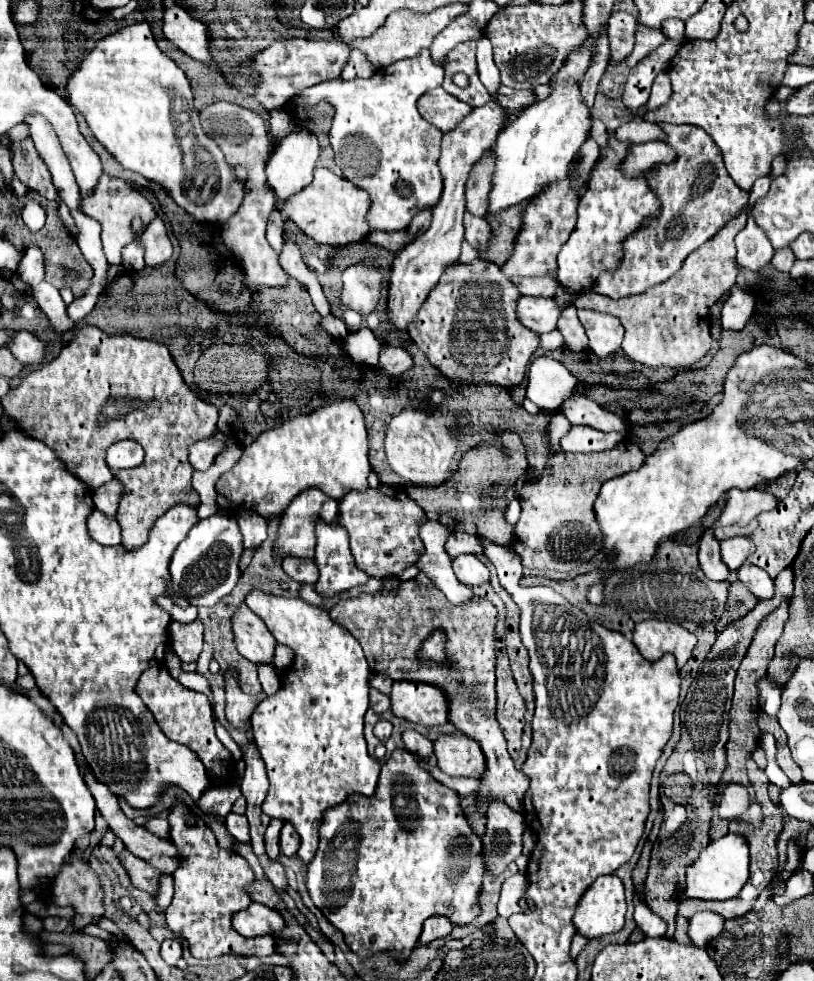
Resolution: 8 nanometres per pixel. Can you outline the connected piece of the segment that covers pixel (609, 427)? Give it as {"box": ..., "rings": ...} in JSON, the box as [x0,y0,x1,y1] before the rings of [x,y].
{"box":[560,391,628,431],"rings":[[[574,391],[568,401],[564,401],[560,411],[572,425],[588,425],[588,427],[604,429],[604,431],[616,431],[616,429],[628,431],[628,425],[624,419],[602,409],[596,401],[588,399],[586,395],[578,391]]]}

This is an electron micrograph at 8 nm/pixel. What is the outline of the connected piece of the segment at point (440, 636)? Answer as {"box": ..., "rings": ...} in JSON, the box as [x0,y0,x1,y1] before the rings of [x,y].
{"box":[420,631,448,663],"rings":[[[434,631],[426,641],[424,641],[424,647],[420,649],[420,659],[434,659],[438,663],[448,663],[446,661],[446,655],[444,655],[444,633],[442,631]]]}

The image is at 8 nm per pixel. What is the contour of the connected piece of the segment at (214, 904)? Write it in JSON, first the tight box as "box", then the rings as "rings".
{"box":[166,803,276,959],"rings":[[[178,803],[170,815],[170,839],[184,855],[180,867],[174,873],[174,899],[166,909],[168,927],[188,941],[188,949],[196,959],[210,959],[220,955],[246,955],[266,957],[276,953],[276,939],[271,934],[260,937],[240,937],[232,929],[232,915],[252,901],[244,889],[254,881],[254,873],[244,857],[228,853],[218,847],[218,841],[204,821],[196,821],[196,827],[186,825],[188,809]]]}

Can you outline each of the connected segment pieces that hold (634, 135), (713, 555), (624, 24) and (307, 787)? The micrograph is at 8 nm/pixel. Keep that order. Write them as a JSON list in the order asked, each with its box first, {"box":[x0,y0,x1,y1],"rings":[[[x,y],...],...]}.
[{"box":[618,121,666,143],"rings":[[[630,121],[618,127],[618,139],[620,141],[634,141],[634,143],[648,143],[648,141],[666,141],[664,137],[666,133],[662,131],[662,127],[648,123],[648,121]]]},{"box":[698,527,730,581],"rings":[[[714,527],[706,529],[706,533],[702,535],[702,539],[698,543],[700,545],[700,553],[698,553],[700,567],[710,581],[728,581],[730,569],[726,567],[726,563],[720,557],[720,543],[714,539],[712,531],[714,531]]]},{"box":[608,11,636,63],"rings":[[[614,11],[608,19],[608,39],[612,51],[612,63],[620,63],[628,57],[635,43],[636,18],[626,11]]]},{"box":[246,591,380,865],"rings":[[[252,591],[246,597],[246,605],[266,623],[268,631],[276,637],[280,645],[288,645],[294,651],[294,663],[286,669],[282,677],[282,687],[276,695],[264,699],[252,717],[254,741],[260,749],[260,757],[266,765],[270,779],[268,795],[262,803],[262,811],[268,817],[292,823],[300,835],[298,857],[304,865],[314,859],[318,849],[318,827],[324,819],[324,811],[346,803],[352,795],[372,797],[376,791],[380,763],[368,755],[364,741],[364,713],[368,709],[368,663],[358,641],[348,635],[348,631],[336,625],[326,609],[308,605],[302,599],[286,599],[268,595],[262,591]]]}]

